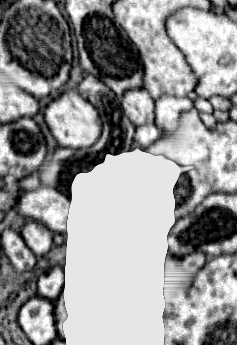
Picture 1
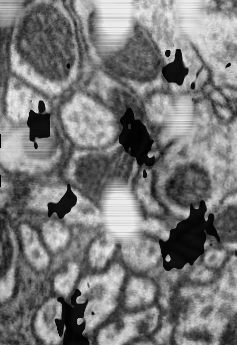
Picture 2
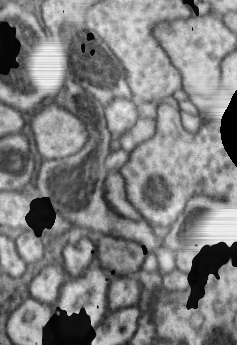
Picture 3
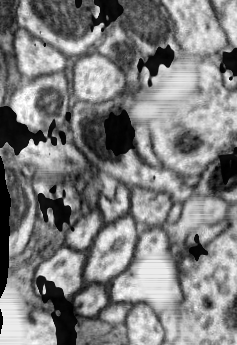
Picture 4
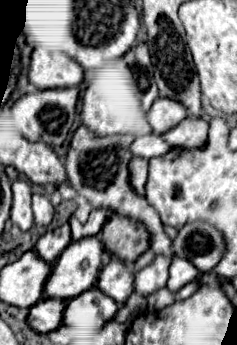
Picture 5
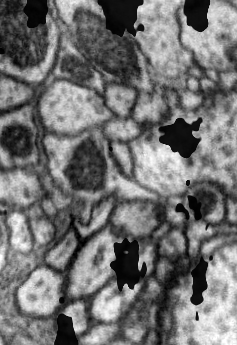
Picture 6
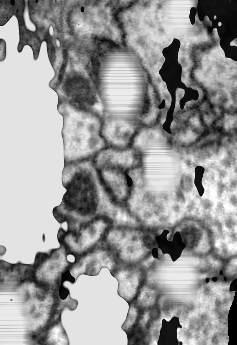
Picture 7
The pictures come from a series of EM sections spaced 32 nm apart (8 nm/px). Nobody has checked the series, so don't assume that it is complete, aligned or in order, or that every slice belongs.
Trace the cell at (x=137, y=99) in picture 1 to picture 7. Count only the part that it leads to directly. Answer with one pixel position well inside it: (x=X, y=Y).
(x=118, y=132)

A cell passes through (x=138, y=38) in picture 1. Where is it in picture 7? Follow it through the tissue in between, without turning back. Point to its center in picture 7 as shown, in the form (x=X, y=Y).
(x=166, y=36)

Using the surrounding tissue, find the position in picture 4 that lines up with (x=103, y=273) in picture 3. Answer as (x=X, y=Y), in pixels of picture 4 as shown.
(x=131, y=227)

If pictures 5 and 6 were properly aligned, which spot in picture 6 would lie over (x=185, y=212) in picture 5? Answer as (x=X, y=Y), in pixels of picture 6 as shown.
(x=179, y=179)

